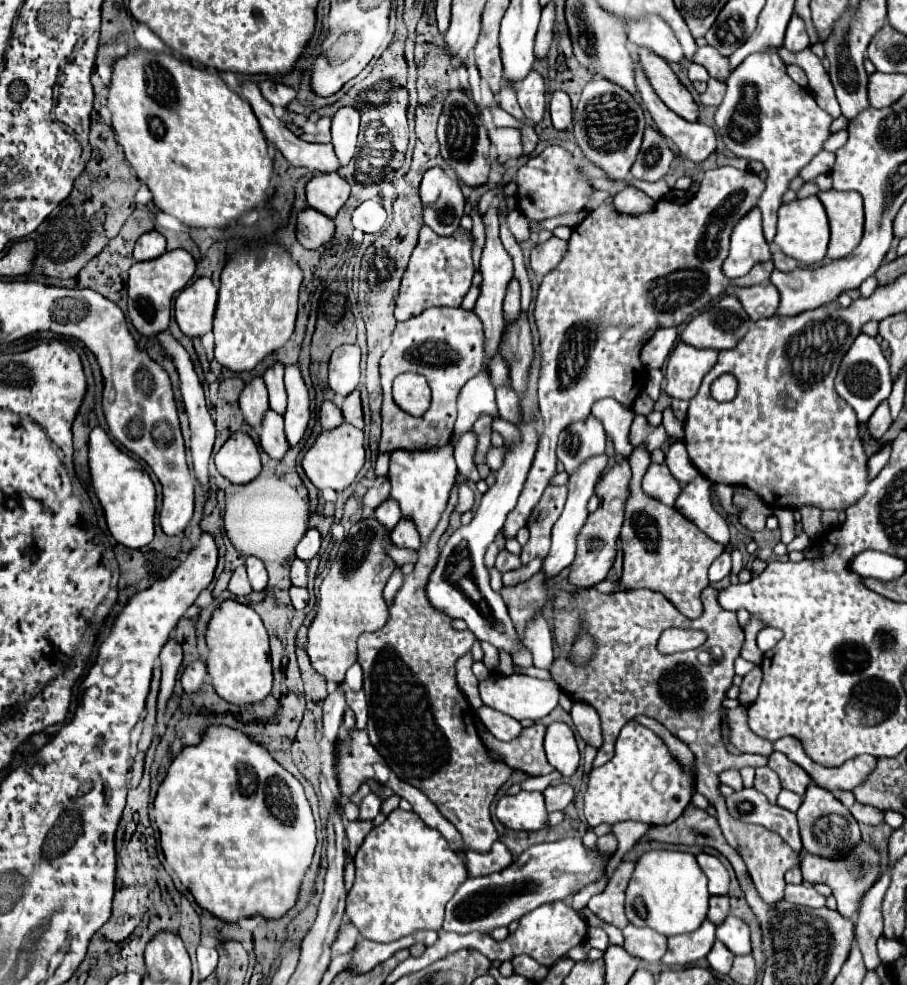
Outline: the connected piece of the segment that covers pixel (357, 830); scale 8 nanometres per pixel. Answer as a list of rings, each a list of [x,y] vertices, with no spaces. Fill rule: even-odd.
[[[355,821],[349,822],[346,827],[346,837],[348,840],[348,855],[354,855],[366,837],[373,829],[373,821]]]

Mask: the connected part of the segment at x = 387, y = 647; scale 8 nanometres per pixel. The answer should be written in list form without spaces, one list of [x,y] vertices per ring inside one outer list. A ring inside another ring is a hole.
[[[454,487],[436,529],[418,551],[414,571],[404,577],[390,605],[388,623],[374,633],[362,633],[358,637],[358,663],[364,669],[368,735],[372,745],[402,781],[418,787],[438,807],[460,831],[468,847],[484,853],[498,839],[490,819],[490,803],[496,791],[510,779],[512,769],[488,757],[476,731],[474,711],[456,681],[454,663],[470,647],[474,661],[482,661],[480,641],[468,631],[452,629],[452,619],[436,613],[424,597],[424,581],[428,581],[428,573],[436,565],[440,553],[438,541],[450,523],[456,501],[458,489]],[[398,601],[400,605],[396,605]]]

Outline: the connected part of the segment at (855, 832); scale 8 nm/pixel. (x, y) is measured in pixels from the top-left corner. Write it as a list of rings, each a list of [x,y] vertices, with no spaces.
[[[812,783],[804,793],[804,801],[798,809],[798,823],[804,851],[812,855],[844,857],[844,853],[850,853],[852,847],[862,839],[858,823],[850,815],[850,811],[840,801],[836,801],[836,797],[830,791],[822,789],[816,783]]]

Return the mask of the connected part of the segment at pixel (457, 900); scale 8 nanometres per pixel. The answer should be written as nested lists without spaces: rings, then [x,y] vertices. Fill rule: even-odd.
[[[580,837],[532,845],[502,873],[466,879],[446,905],[444,929],[454,933],[488,933],[494,927],[510,925],[510,921],[520,919],[524,913],[530,913],[544,903],[570,899],[570,895],[584,885],[596,881],[602,875],[602,869],[604,857],[596,849],[586,851]]]

